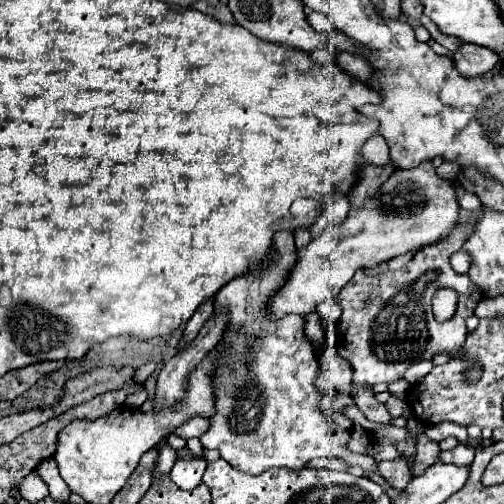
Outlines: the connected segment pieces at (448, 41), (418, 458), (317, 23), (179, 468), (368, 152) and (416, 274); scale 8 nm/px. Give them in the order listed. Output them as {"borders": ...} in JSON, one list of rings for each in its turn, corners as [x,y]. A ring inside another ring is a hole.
{"borders":[[[[425,14],[421,16],[421,24],[431,32],[431,38],[435,38],[435,40],[437,40],[441,46],[445,46],[449,52],[457,50],[457,48],[463,44],[459,38],[453,38],[453,36],[445,36],[445,34],[441,34],[439,28],[437,28],[437,26],[431,22],[431,18],[425,16]]],[[[423,432],[417,434],[415,440],[415,454],[413,454],[413,466],[411,472],[413,476],[421,476],[429,466],[433,466],[439,460],[439,442],[427,438]]],[[[307,12],[307,20],[309,20],[309,24],[317,30],[317,32],[333,32],[335,28],[333,28],[333,24],[329,24],[329,20],[327,20],[327,16],[325,14],[321,14],[321,12]]],[[[179,458],[169,476],[183,490],[197,488],[201,484],[201,476],[205,472],[205,466],[207,466],[207,462],[203,458],[197,458],[197,460]]],[[[378,134],[365,142],[361,154],[363,154],[363,158],[367,163],[374,163],[377,166],[391,164],[389,147],[385,139]]],[[[473,222],[458,223],[451,236],[415,252],[405,268],[387,270],[381,274],[357,270],[355,276],[341,288],[337,294],[337,302],[343,308],[343,316],[339,320],[339,354],[351,364],[355,384],[373,386],[379,382],[397,382],[403,378],[409,366],[421,360],[431,360],[435,354],[447,354],[451,360],[469,360],[469,356],[463,354],[463,342],[467,338],[465,320],[473,314],[477,302],[481,300],[481,290],[469,280],[467,274],[455,272],[449,258],[473,232]],[[441,288],[451,288],[459,294],[457,310],[453,318],[445,322],[435,320],[431,308],[431,300]]]]}

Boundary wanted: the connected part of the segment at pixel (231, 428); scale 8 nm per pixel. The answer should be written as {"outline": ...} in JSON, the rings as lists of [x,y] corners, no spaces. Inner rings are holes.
{"outline":[[[277,232],[273,258],[265,266],[253,270],[249,276],[231,280],[217,292],[215,310],[221,310],[221,314],[227,312],[227,326],[223,330],[219,350],[215,352],[215,370],[211,374],[211,384],[215,392],[215,414],[207,418],[211,426],[199,440],[203,448],[219,450],[221,458],[225,458],[231,466],[249,474],[261,474],[269,468],[299,470],[317,456],[341,458],[349,464],[359,464],[363,470],[377,470],[377,464],[373,464],[369,458],[345,450],[349,430],[343,430],[341,426],[325,418],[325,412],[321,408],[323,394],[315,386],[319,362],[313,354],[311,342],[305,338],[305,316],[287,314],[283,318],[271,318],[269,302],[289,278],[295,262],[297,252],[293,244],[293,232]]]}

